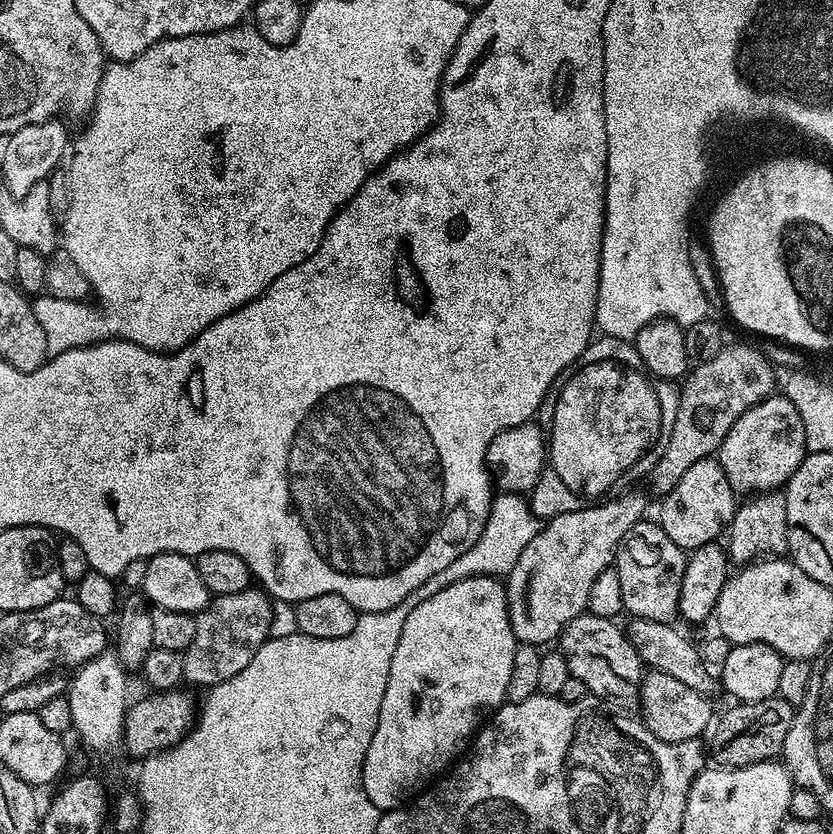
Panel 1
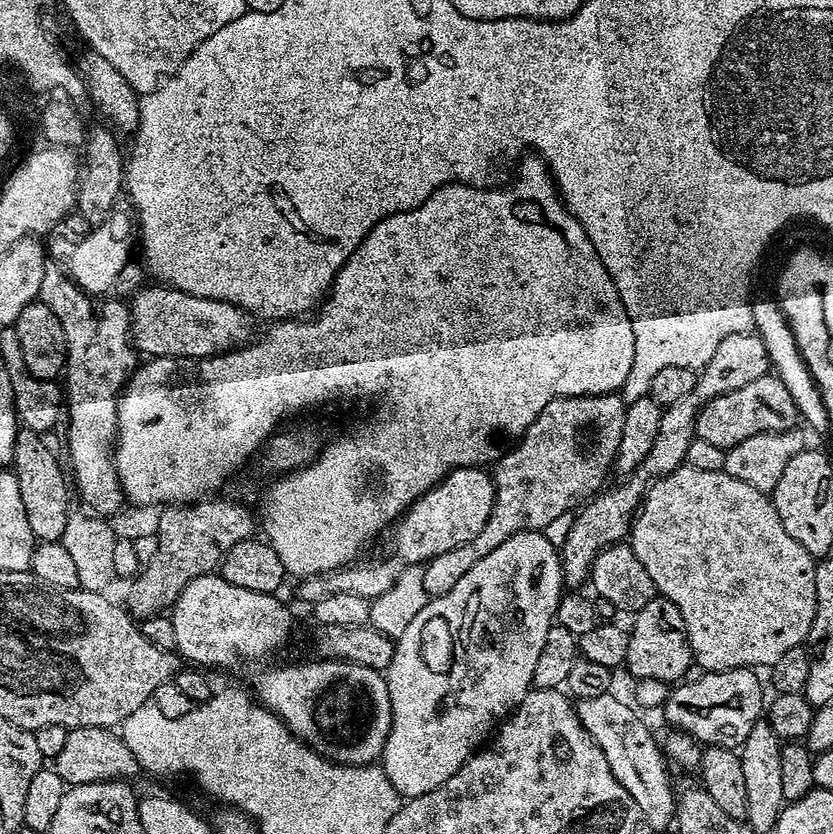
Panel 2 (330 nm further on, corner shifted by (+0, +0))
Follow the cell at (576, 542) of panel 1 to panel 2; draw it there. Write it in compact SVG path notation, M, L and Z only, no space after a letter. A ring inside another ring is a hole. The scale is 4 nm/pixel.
M755 331L730 334L730 338L722 338L722 342L718 342L718 350L714 350L710 362L706 362L706 366L699 369L694 390L690 390L690 394L678 398L678 402L663 409L661 428L654 440L654 446L640 467L627 478L621 479L621 484L613 492L604 492L601 496L593 495L571 517L572 525L564 536L564 545L561 543L558 548L560 569L564 575L564 583L569 589L579 589L579 584L589 579L594 558L598 558L602 550L606 550L612 544L621 543L629 535L632 521L650 481L670 475L675 468L685 463L686 450L696 434L697 412L714 398L730 394L734 390L742 390L746 382L758 382L758 378L769 375L769 372L766 348L763 346L762 338Z

